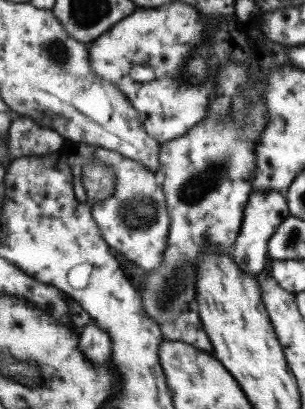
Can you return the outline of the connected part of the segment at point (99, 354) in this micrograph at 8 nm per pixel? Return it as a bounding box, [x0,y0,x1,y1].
[80,320,112,364]

